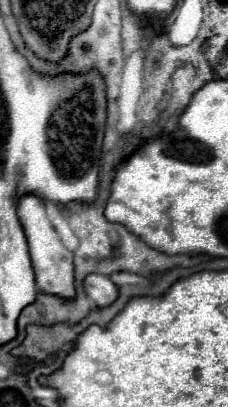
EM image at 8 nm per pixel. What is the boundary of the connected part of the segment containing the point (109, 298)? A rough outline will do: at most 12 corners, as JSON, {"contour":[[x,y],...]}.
{"contour":[[88,275],[84,289],[96,307],[118,299],[118,287],[104,275]]}

